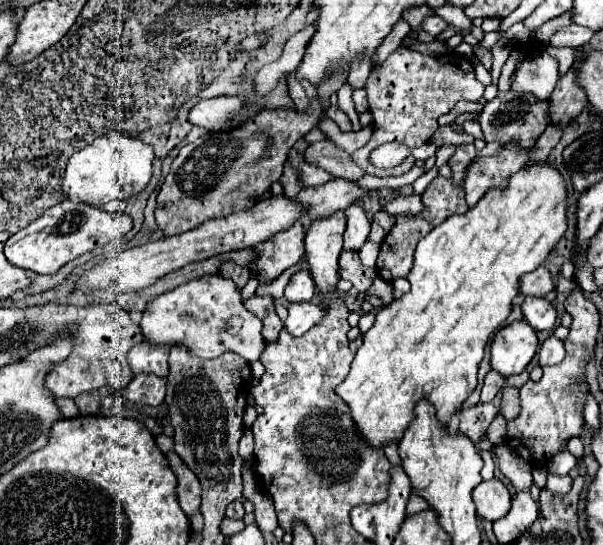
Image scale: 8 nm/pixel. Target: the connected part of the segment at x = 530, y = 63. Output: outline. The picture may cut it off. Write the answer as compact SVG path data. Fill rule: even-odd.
M542 51L526 57L520 63L518 73L512 75L512 89L534 93L538 99L548 99L556 87L558 77L558 61Z

